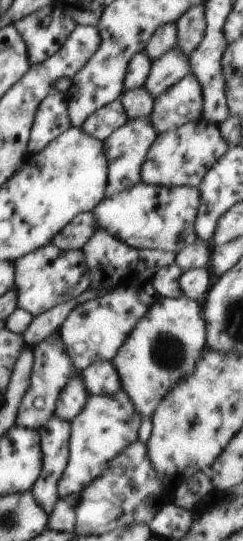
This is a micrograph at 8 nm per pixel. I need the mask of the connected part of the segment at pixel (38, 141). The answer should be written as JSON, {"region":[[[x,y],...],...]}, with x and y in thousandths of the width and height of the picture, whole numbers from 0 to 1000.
{"region":[[[206,172],[148,205],[111,274],[115,283],[173,279],[198,264],[280,242],[292,233],[276,176]]]}

